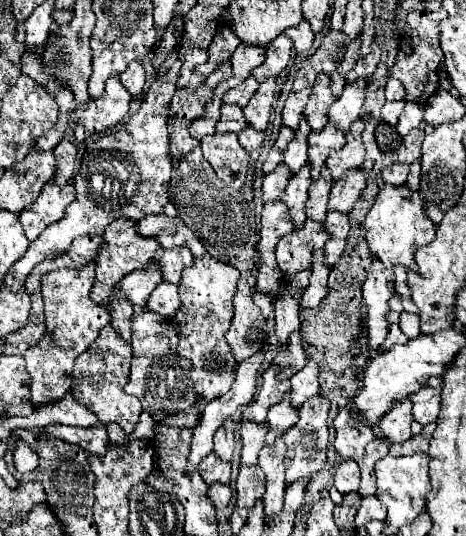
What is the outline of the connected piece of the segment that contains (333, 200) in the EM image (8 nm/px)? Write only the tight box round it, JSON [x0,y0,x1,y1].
[329,168,367,212]

